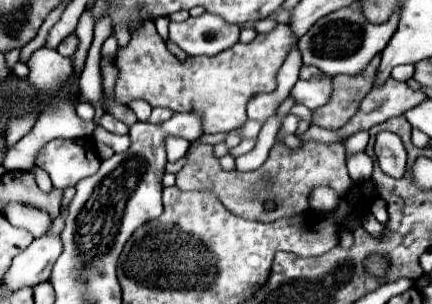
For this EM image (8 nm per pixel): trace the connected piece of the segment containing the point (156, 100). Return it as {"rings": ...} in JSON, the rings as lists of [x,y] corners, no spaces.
{"rings":[[[144,22],[142,28],[134,30],[132,40],[128,46],[118,50],[116,66],[120,70],[118,82],[114,88],[114,98],[120,104],[128,104],[134,98],[146,100],[150,106],[162,106],[170,108],[172,112],[196,112],[202,118],[202,130],[204,134],[216,134],[216,132],[230,132],[246,122],[246,104],[252,96],[270,92],[270,88],[276,88],[276,72],[286,60],[286,54],[290,52],[290,46],[294,44],[294,36],[288,24],[276,24],[272,32],[258,34],[250,44],[234,44],[230,50],[216,54],[216,56],[188,56],[184,62],[180,62],[168,48],[166,42],[158,36],[154,22]]]}

